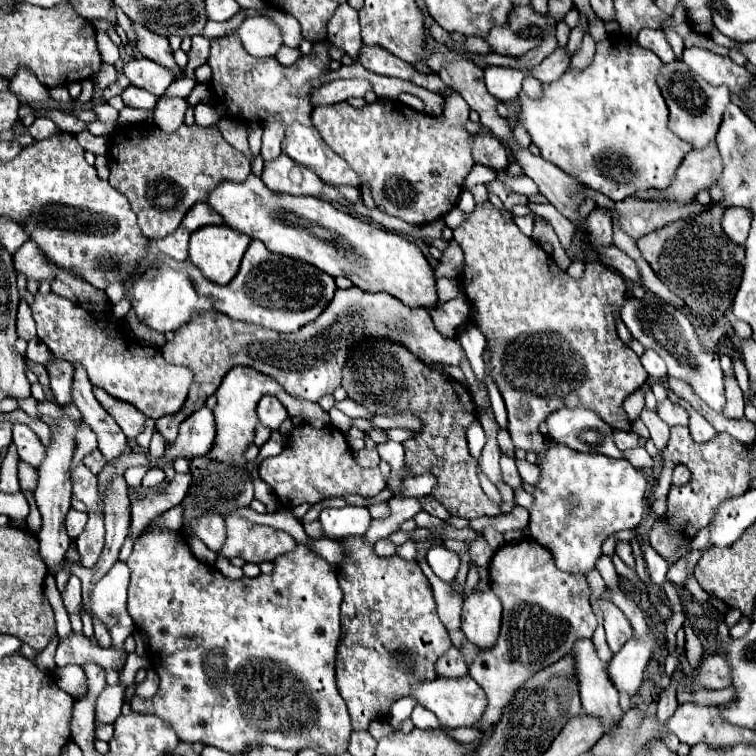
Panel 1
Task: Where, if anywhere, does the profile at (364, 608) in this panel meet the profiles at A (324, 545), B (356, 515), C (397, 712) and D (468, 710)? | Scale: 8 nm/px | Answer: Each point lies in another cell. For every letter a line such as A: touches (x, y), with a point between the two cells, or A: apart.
A: touches (341, 550)
B: touches (351, 535)
C: touches (394, 702)
D: touches (419, 681)

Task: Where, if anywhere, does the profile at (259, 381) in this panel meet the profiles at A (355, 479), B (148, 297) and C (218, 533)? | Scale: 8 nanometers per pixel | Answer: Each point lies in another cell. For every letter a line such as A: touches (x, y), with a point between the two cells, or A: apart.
A: touches (317, 427)
B: apart
C: touches (199, 537)

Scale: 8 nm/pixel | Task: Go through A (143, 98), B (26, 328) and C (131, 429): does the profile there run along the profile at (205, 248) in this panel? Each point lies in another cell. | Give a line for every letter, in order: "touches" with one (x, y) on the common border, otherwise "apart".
A: apart
B: apart
C: apart

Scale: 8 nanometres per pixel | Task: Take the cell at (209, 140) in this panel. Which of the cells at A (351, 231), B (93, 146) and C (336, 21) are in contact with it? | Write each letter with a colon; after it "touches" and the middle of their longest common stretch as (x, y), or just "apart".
A: touches (228, 181)
B: touches (108, 145)
C: apart

